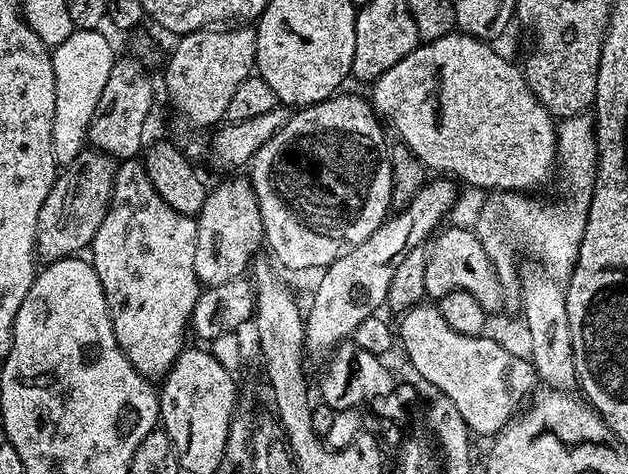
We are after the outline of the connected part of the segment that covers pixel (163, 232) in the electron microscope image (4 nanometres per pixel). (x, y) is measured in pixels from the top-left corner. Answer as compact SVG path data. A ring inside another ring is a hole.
M123 159L118 162L111 201L107 204L107 214L97 227L95 238L91 240L89 260L105 291L113 335L129 363L133 363L135 370L148 379L166 377L172 363L185 348L183 332L188 332L191 313L195 310L201 292L193 271L196 224L195 217L186 217L183 213L173 211L173 207L169 207L169 203L157 195L157 191L147 181L142 160Z

